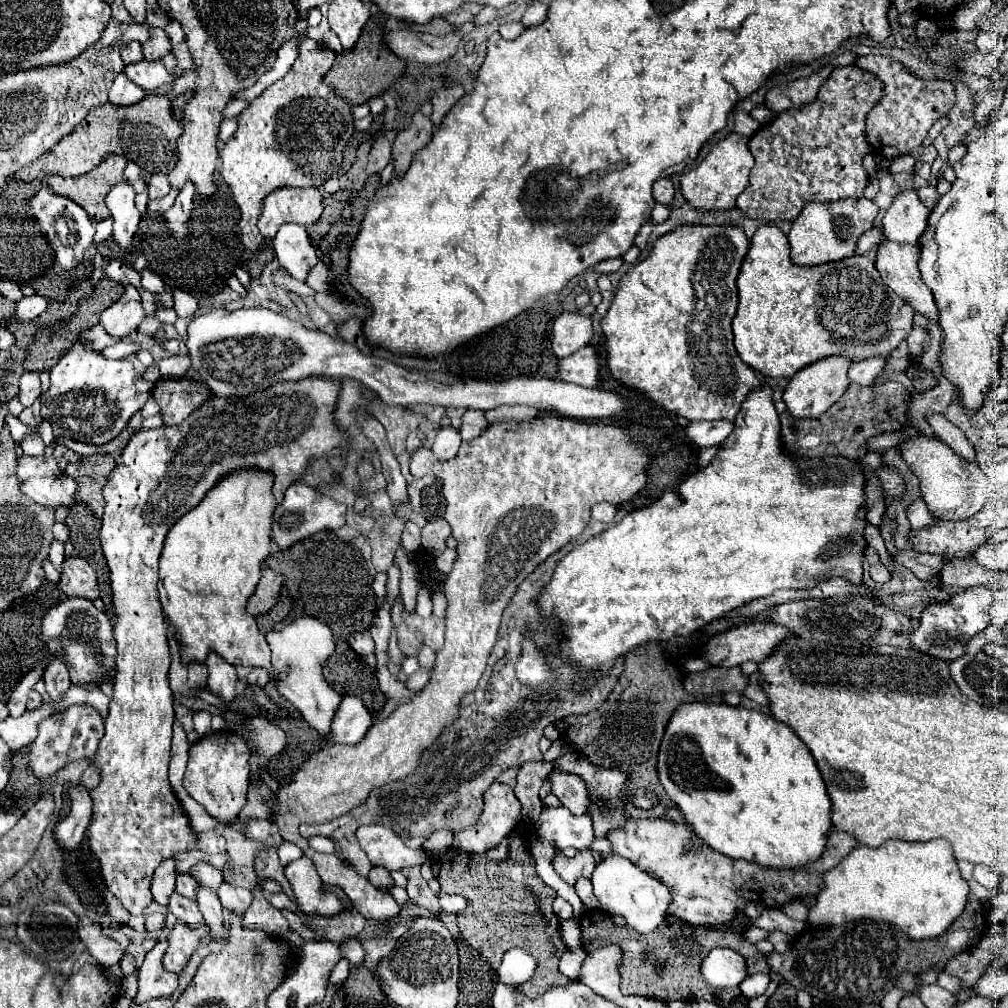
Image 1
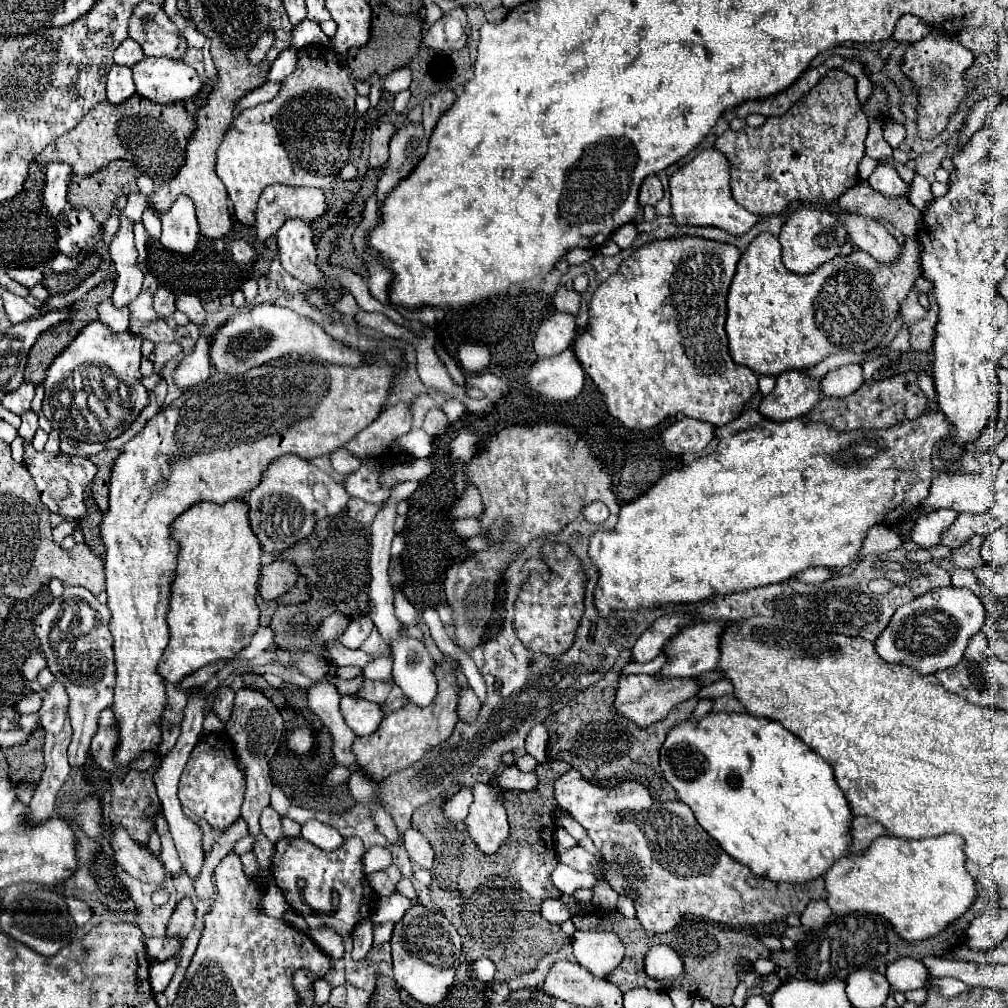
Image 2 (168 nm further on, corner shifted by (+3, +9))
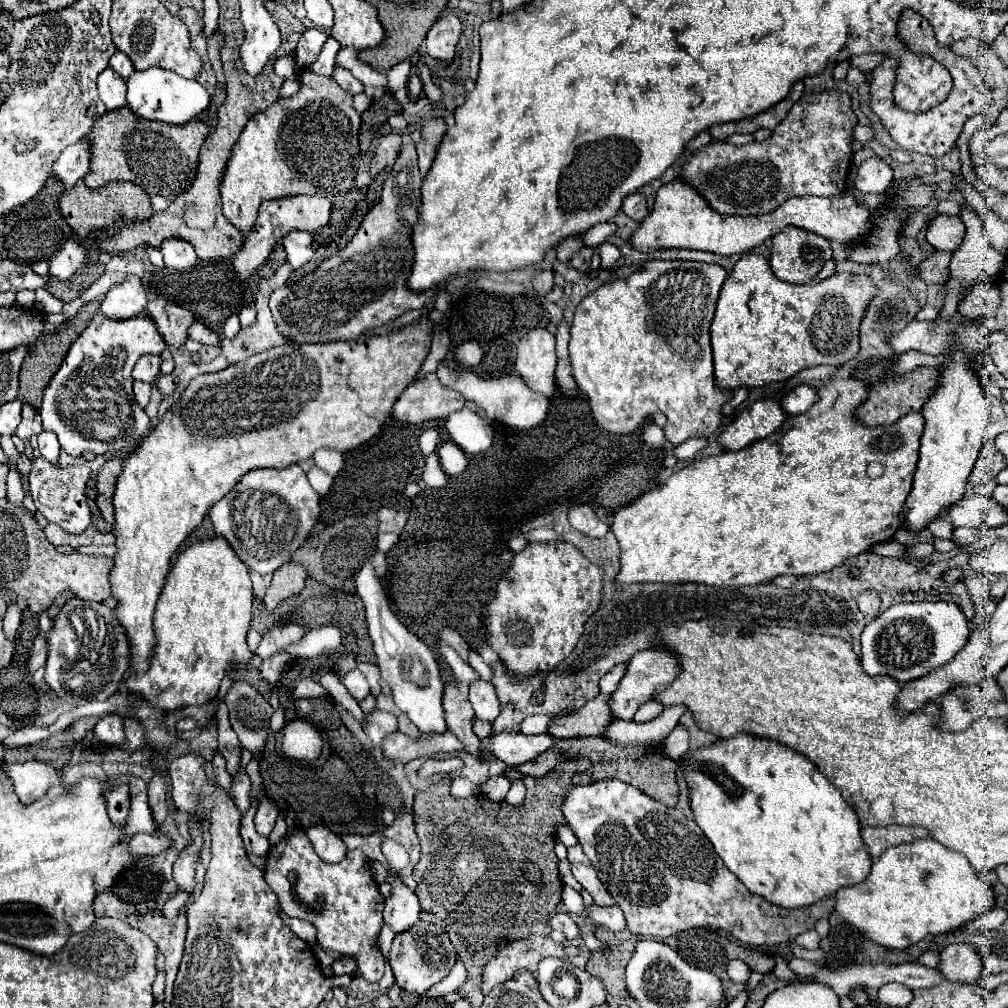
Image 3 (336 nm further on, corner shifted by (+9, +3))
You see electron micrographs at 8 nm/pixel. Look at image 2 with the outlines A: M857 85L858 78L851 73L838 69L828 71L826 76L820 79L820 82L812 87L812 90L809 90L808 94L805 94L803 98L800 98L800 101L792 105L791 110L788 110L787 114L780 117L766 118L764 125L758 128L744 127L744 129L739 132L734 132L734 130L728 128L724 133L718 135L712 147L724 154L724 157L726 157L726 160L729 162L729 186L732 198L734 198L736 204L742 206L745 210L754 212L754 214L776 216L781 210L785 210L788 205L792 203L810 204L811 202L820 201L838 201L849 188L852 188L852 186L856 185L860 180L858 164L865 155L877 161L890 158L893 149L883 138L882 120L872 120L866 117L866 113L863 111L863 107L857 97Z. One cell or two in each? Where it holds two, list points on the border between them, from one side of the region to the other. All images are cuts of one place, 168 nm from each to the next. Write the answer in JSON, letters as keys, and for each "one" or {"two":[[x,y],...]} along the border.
{"A":{"two":[[870,118],[864,141],[865,154]]}}

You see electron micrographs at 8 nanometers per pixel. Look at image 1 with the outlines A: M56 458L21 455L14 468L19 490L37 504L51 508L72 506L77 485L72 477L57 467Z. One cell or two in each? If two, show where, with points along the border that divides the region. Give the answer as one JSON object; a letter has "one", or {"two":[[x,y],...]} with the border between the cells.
{"A":"one"}

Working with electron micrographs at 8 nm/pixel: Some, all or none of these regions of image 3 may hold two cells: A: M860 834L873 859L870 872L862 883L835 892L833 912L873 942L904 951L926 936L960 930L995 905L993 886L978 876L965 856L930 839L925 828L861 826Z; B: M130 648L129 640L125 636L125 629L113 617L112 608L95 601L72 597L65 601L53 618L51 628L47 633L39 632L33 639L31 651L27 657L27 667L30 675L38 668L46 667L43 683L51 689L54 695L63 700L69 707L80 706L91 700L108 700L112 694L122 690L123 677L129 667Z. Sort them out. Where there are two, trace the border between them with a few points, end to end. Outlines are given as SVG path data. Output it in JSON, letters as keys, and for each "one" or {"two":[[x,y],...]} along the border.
{"A":{"two":[[928,837],[899,843],[896,846],[887,848],[878,857],[873,859]]},"B":{"two":[[45,633],[44,638],[47,652],[45,665]]}}

